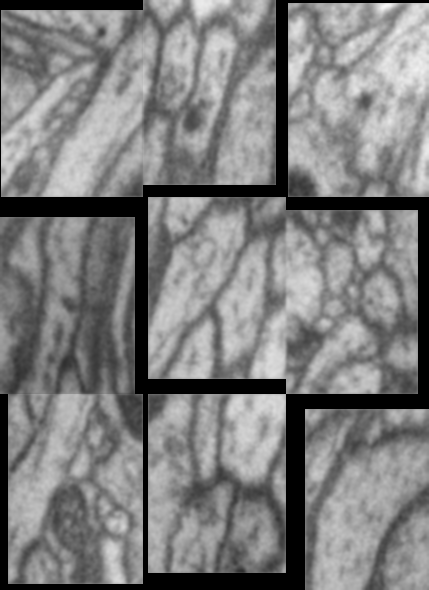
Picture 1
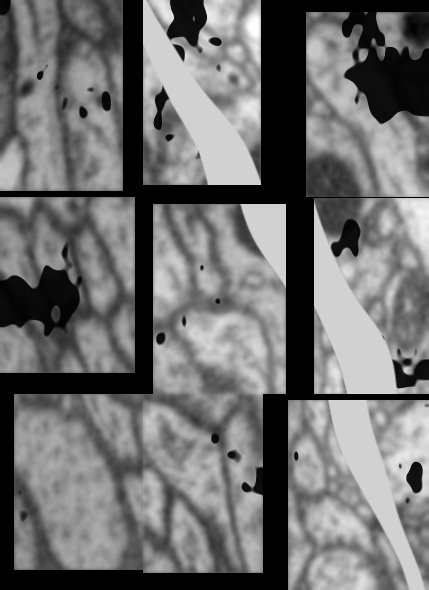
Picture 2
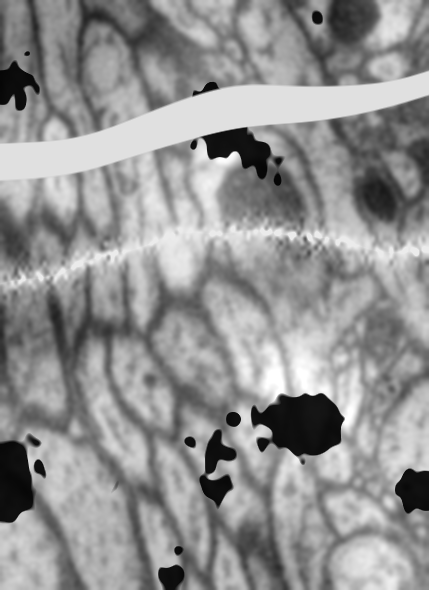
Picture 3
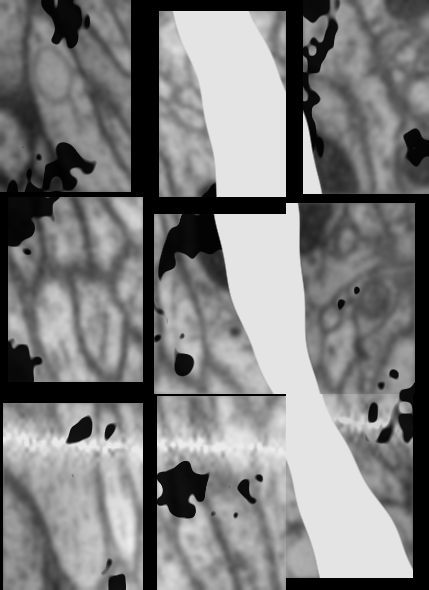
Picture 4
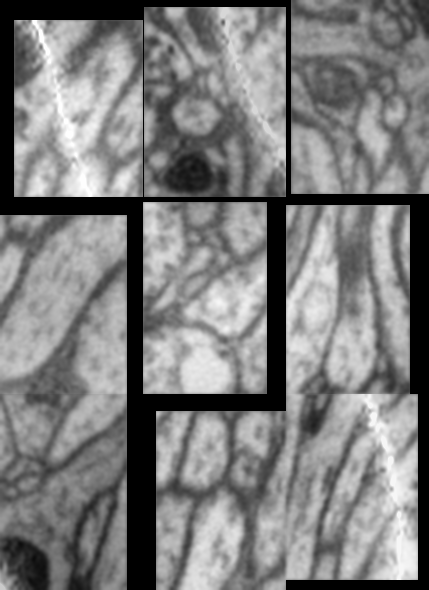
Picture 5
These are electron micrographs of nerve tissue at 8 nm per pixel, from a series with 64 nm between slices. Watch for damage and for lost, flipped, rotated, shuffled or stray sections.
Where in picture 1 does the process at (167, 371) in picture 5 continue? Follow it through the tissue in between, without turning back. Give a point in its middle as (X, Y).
(352, 389)

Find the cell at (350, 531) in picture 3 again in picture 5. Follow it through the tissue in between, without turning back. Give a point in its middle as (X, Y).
(237, 296)

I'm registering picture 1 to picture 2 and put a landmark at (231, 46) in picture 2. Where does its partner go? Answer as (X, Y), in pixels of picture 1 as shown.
(331, 50)

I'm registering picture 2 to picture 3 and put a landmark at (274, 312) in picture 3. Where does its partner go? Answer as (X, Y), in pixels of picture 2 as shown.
(253, 296)

